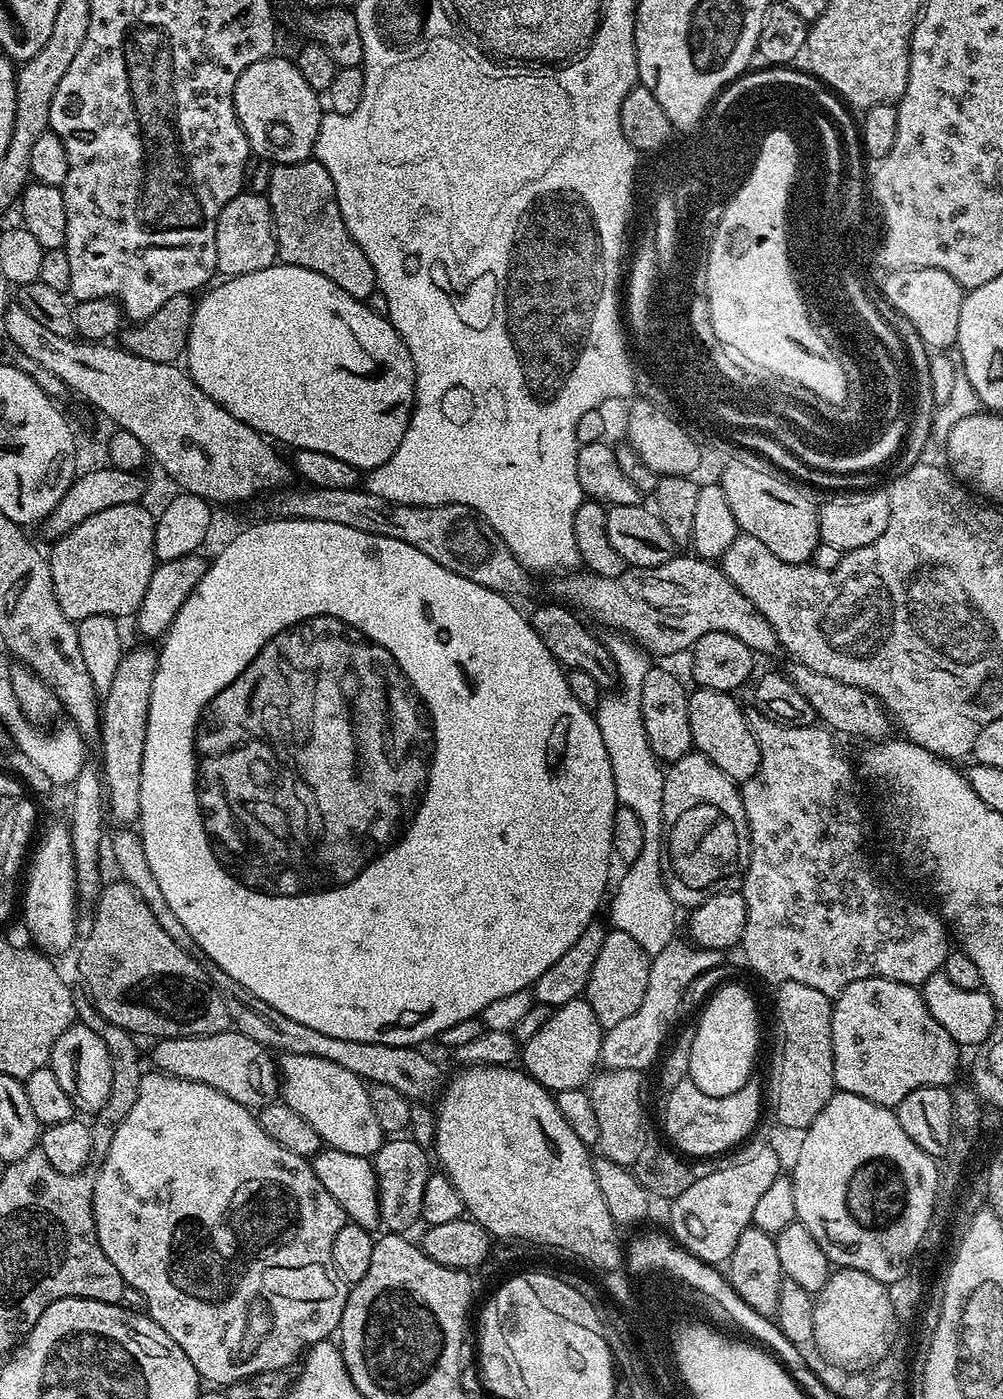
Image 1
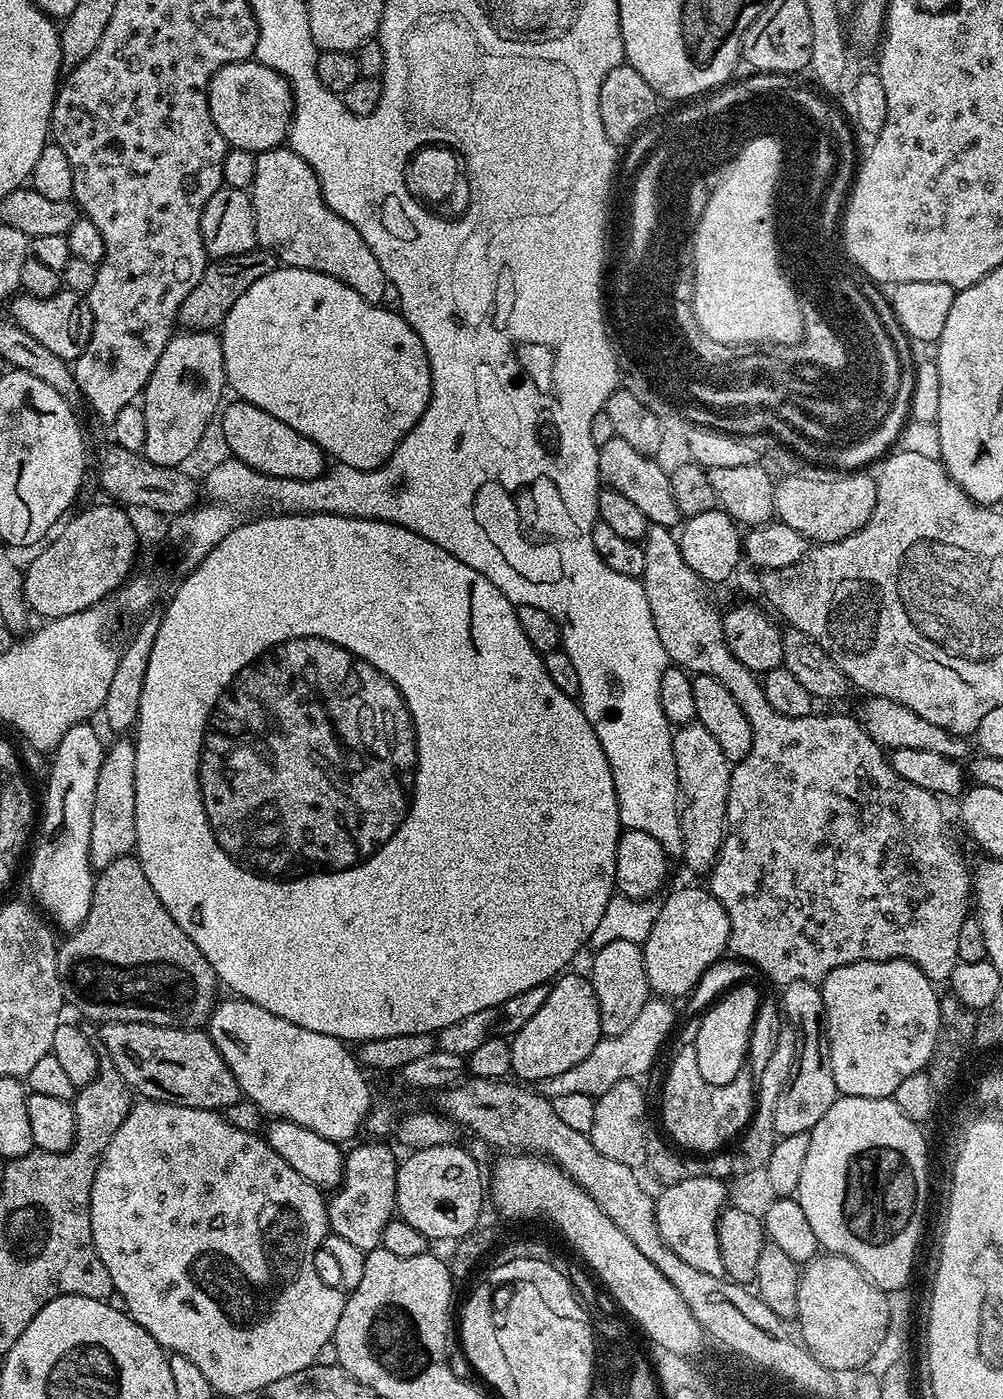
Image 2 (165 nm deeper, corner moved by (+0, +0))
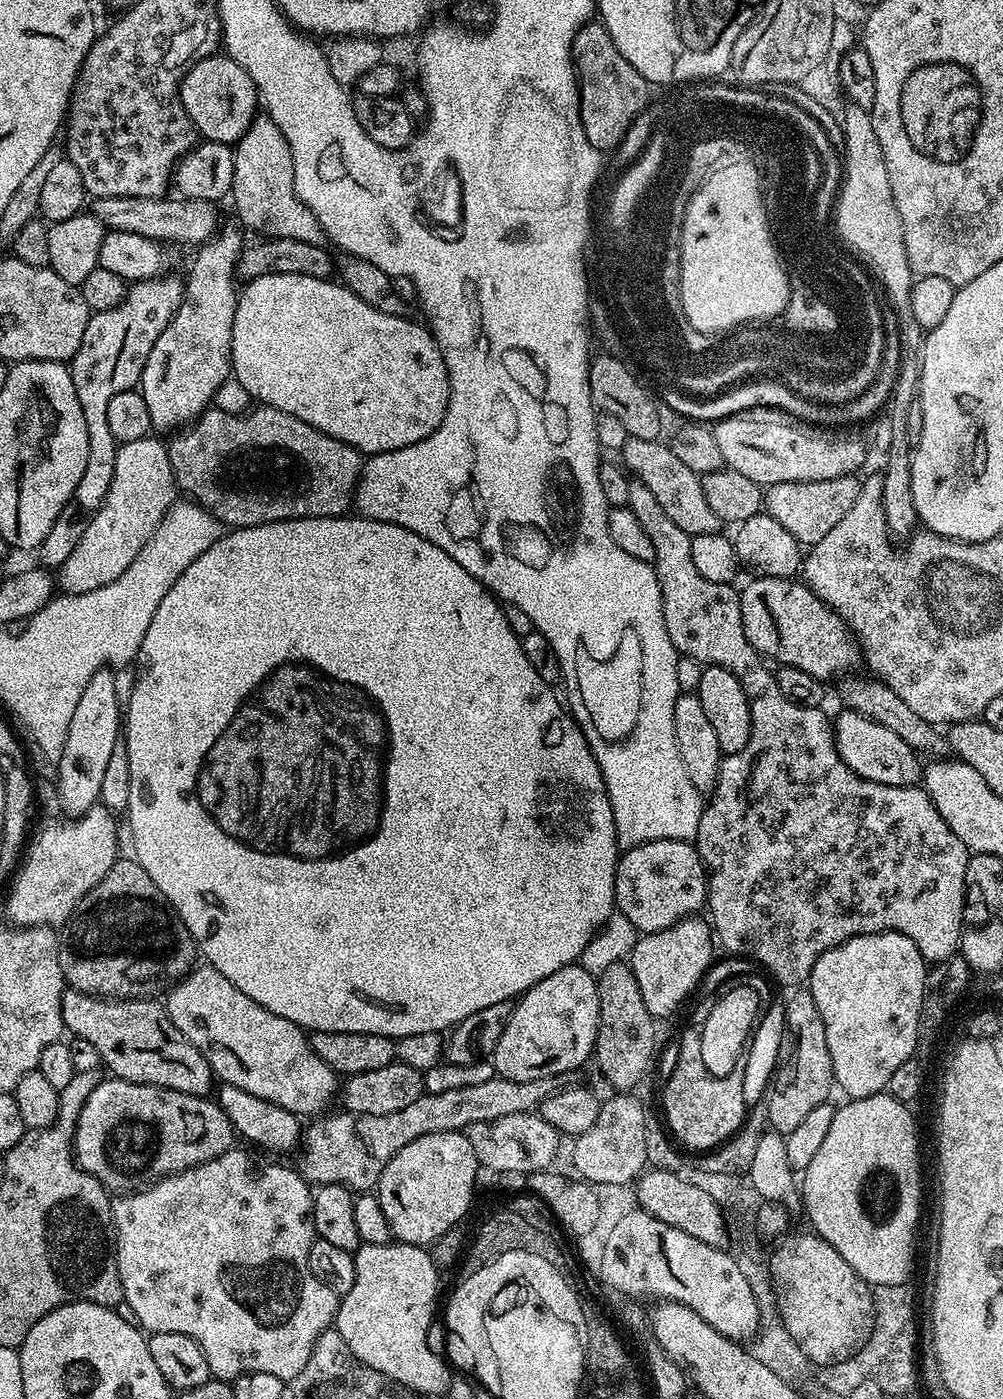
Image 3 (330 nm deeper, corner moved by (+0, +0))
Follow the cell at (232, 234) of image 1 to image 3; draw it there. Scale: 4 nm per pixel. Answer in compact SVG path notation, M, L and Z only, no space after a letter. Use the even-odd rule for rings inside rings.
M97 196L91 201L90 211L104 223L109 232L142 234L142 238L167 242L172 246L176 246L176 243L201 246L220 228L222 218L216 213L217 205L213 201L168 199L146 196Z

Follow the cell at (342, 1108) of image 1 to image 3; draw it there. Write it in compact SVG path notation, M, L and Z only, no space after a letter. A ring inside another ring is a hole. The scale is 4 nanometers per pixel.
M211 966L200 967L193 967L167 989L166 1007L174 1026L204 1055L206 1062L210 1062L213 1077L217 1081L246 1090L246 1094L255 1094L266 1102L274 1102L274 1106L282 1106L282 1110L290 1110L301 1118L327 1113L328 1103L338 1096L338 1074L326 1066L318 1054L314 1054L312 1041L305 1029L258 1006L254 998L246 998L246 994L242 994L242 990L238 990L228 979L222 978L218 970Z

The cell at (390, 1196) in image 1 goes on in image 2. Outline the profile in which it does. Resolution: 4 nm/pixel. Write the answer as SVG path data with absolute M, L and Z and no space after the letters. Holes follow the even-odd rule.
M356 1142L351 1145L352 1149L344 1152L344 1176L340 1180L339 1188L335 1189L327 1197L328 1205L328 1227L331 1235L338 1238L346 1238L346 1242L351 1242L358 1246L358 1250L370 1253L380 1247L382 1242L382 1230L394 1218L396 1212L396 1179L398 1178L398 1156L395 1156L384 1142L372 1142L376 1144L360 1144Z

